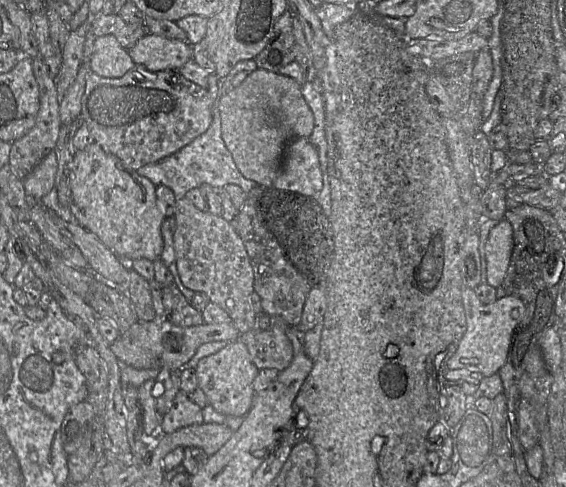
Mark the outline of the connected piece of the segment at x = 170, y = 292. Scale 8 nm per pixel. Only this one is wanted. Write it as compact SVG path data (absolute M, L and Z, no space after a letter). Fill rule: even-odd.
M175 284L162 288L163 319L182 326L198 326L204 323L202 311L197 310Z

